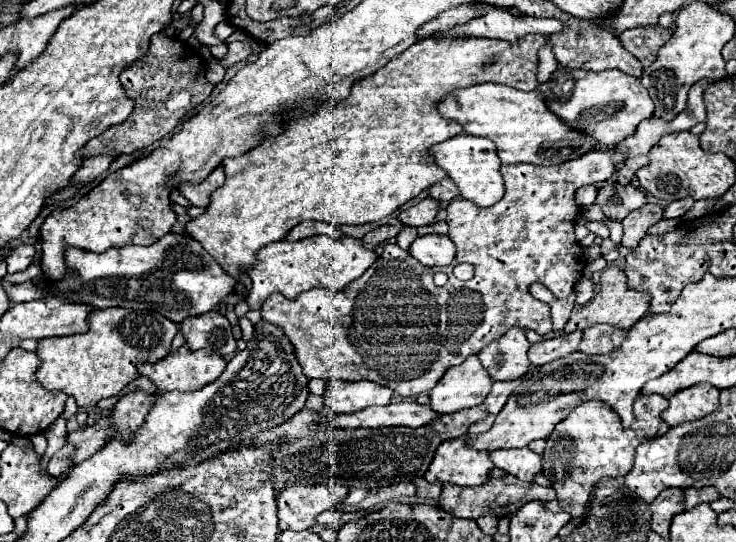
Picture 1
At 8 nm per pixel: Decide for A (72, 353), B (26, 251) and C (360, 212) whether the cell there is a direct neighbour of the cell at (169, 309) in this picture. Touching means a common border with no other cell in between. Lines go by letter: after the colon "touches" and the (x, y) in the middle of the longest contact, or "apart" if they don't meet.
A: touches (139, 310)
B: apart
C: touches (212, 256)

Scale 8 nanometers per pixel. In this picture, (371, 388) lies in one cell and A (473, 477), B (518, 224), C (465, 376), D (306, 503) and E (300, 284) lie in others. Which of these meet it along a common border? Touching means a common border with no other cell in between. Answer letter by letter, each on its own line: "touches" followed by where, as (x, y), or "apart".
A: apart
B: touches (363, 379)
C: apart
D: apart
E: apart

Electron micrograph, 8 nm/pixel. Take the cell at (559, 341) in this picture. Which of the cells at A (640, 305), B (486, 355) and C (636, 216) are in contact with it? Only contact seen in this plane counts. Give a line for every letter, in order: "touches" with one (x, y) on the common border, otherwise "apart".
A: touches (572, 332)
B: touches (528, 358)
C: apart

